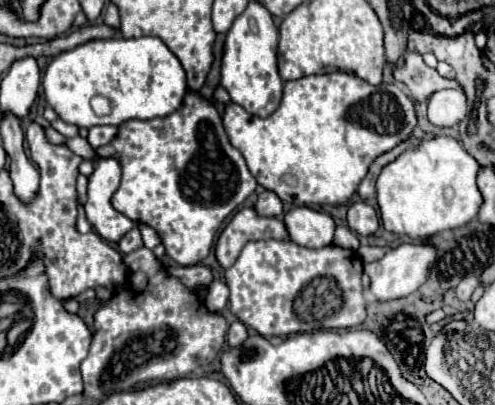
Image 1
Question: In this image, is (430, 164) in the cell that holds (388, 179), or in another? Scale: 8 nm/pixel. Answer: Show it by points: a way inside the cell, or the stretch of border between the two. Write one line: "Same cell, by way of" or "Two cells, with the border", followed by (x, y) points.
Same cell, by way of (400, 180)

